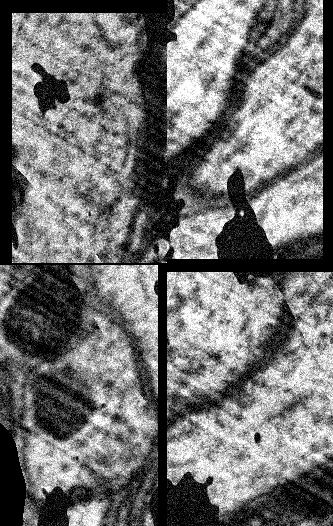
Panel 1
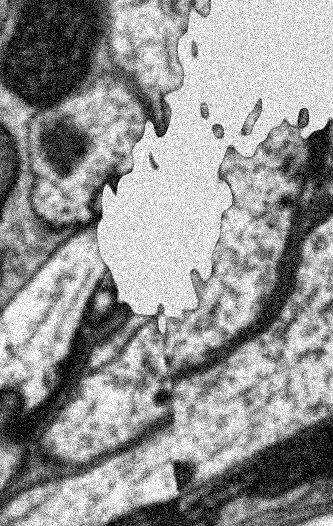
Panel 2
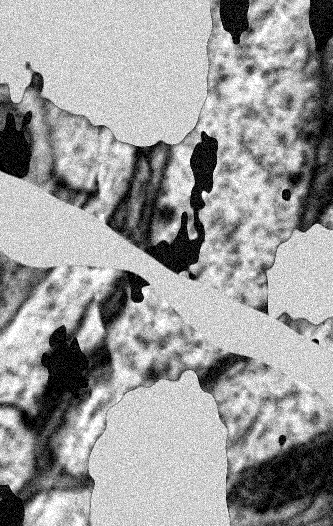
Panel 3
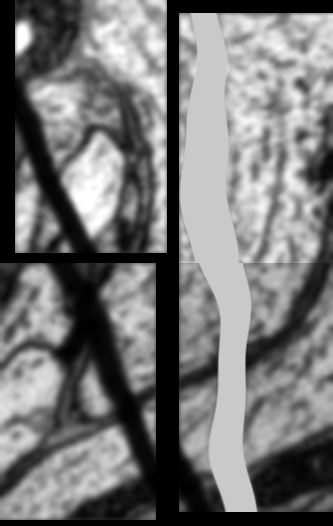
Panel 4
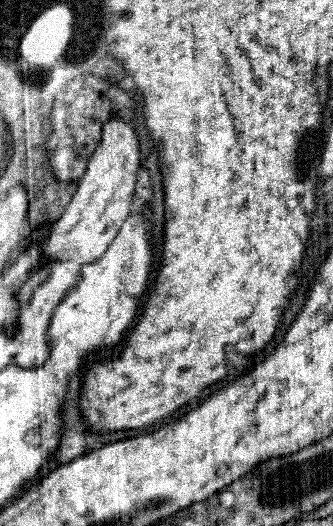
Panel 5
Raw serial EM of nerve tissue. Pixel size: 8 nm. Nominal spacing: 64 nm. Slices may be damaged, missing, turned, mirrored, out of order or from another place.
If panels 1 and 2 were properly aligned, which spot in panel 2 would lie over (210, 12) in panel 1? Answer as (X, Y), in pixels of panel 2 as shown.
(47, 285)

